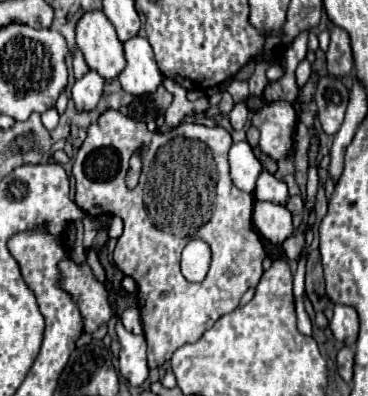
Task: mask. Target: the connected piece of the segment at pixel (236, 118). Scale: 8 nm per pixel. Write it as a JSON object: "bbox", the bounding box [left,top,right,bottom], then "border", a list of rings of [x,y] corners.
{"bbox":[230,100,248,130],"border":[[[242,100],[242,102],[238,102],[238,104],[232,108],[232,112],[230,112],[232,128],[234,128],[234,130],[242,130],[244,124],[246,124],[246,120],[248,120],[248,106],[246,106],[246,102]]]}

